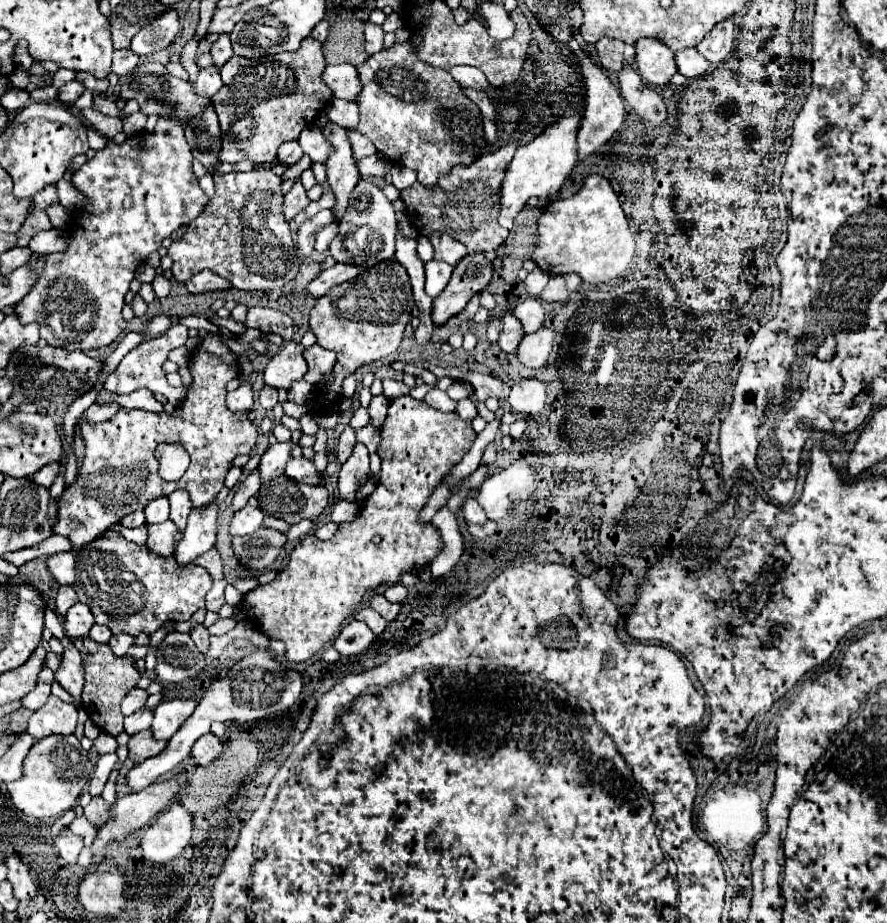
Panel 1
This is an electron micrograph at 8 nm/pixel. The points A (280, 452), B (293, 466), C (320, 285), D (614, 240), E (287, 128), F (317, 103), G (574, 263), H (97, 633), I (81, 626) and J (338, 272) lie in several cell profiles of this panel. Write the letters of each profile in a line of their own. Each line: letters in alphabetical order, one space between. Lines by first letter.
A
B
C J
D G
E F
H
I

